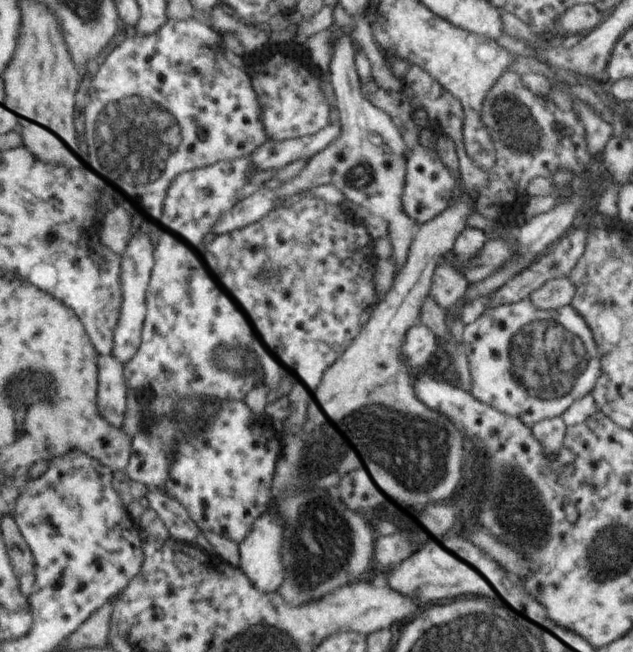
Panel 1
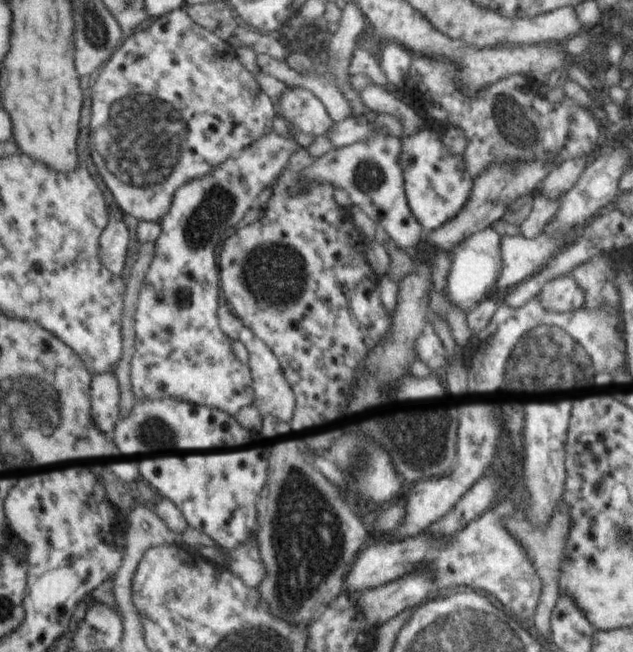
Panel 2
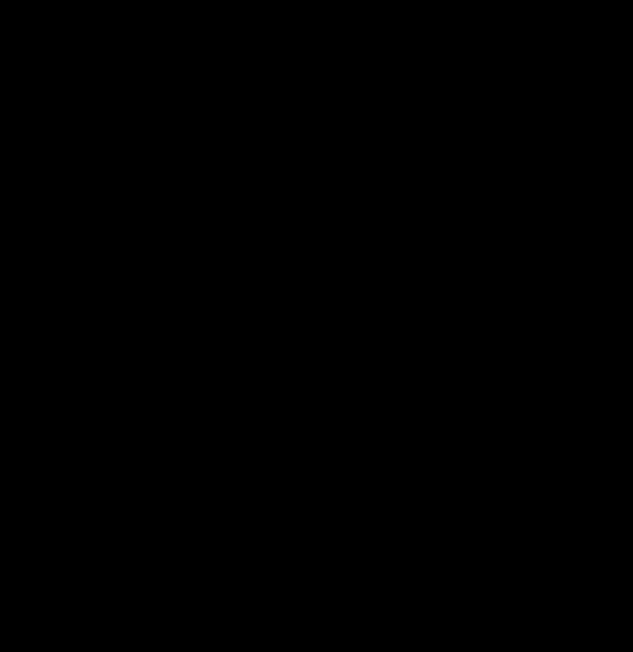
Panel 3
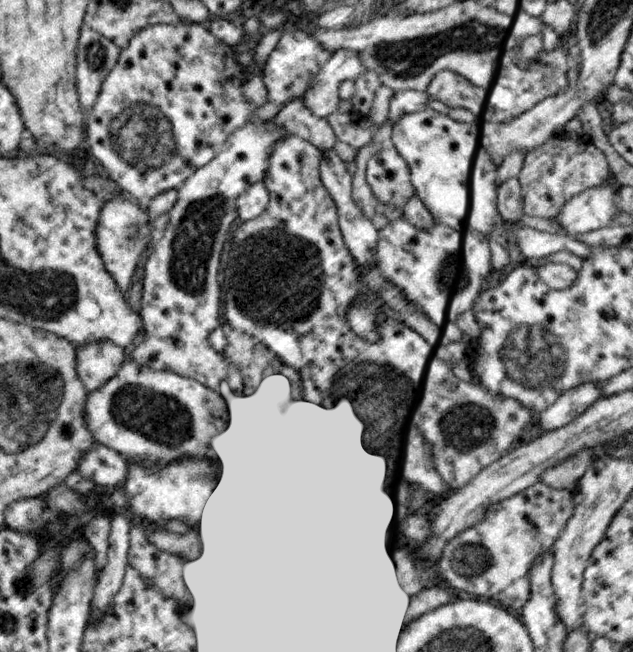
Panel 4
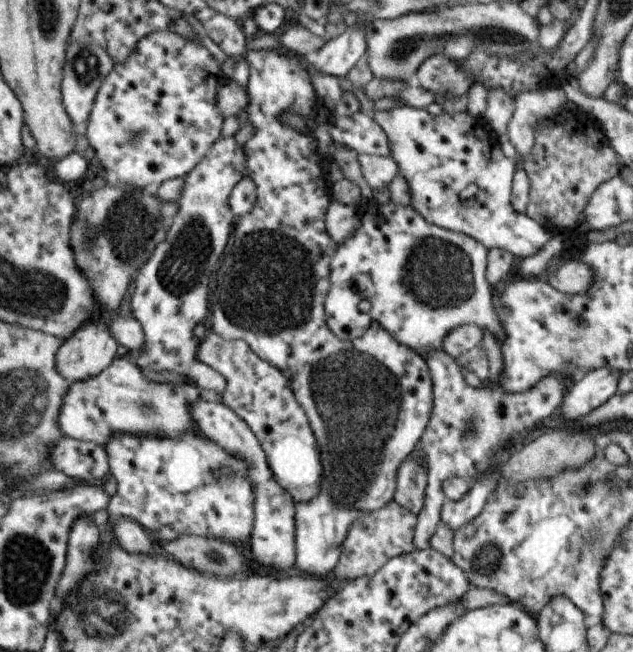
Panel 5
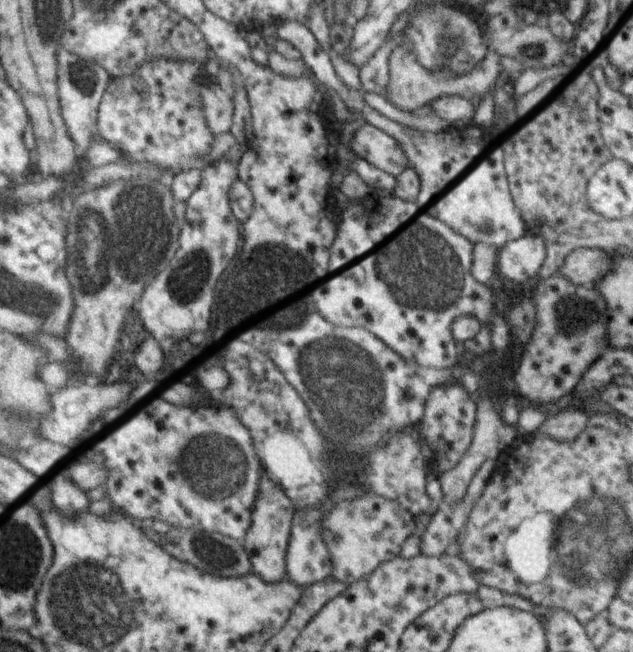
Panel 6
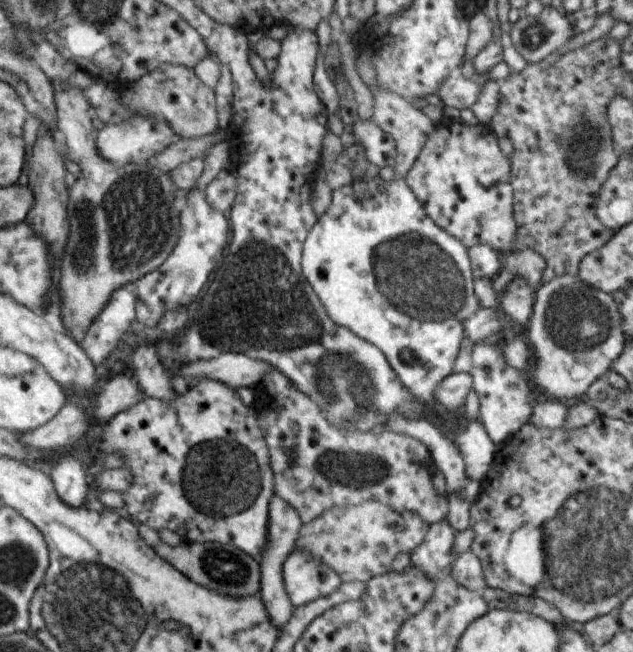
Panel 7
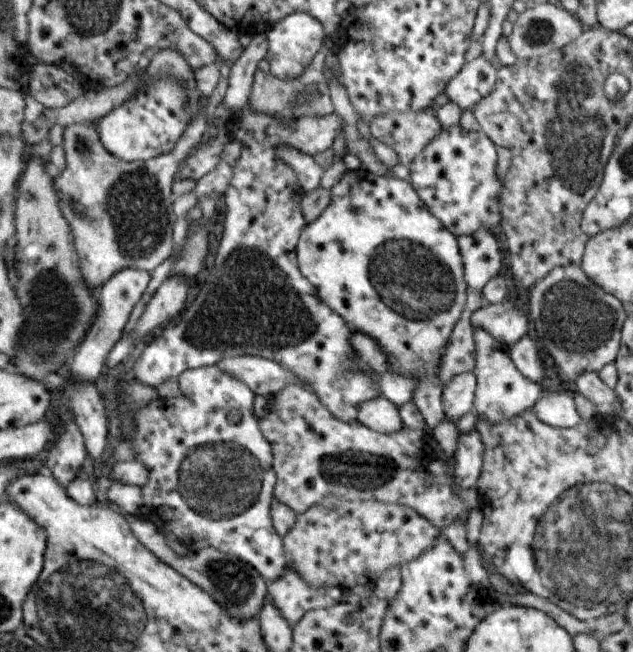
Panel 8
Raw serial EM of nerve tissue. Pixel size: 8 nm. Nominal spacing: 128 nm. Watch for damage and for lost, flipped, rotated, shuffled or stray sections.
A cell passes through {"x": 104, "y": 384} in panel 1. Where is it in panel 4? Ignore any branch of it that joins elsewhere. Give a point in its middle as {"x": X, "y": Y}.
{"x": 100, "y": 363}

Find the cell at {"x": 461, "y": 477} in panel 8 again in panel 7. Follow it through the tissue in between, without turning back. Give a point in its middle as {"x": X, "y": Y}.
{"x": 477, "y": 448}

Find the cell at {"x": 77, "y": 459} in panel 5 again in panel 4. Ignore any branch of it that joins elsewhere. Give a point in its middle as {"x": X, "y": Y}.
{"x": 105, "y": 466}

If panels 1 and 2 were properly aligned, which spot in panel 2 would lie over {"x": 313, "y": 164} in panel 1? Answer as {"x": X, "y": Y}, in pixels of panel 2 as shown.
{"x": 320, "y": 166}

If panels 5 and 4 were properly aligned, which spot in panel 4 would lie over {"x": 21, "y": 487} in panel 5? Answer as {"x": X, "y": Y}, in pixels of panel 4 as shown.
{"x": 24, "y": 488}

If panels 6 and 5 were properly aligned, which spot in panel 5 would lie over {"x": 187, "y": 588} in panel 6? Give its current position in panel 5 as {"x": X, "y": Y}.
{"x": 194, "y": 596}

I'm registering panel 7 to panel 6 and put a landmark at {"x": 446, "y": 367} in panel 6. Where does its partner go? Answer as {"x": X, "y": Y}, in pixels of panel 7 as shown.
{"x": 453, "y": 375}

